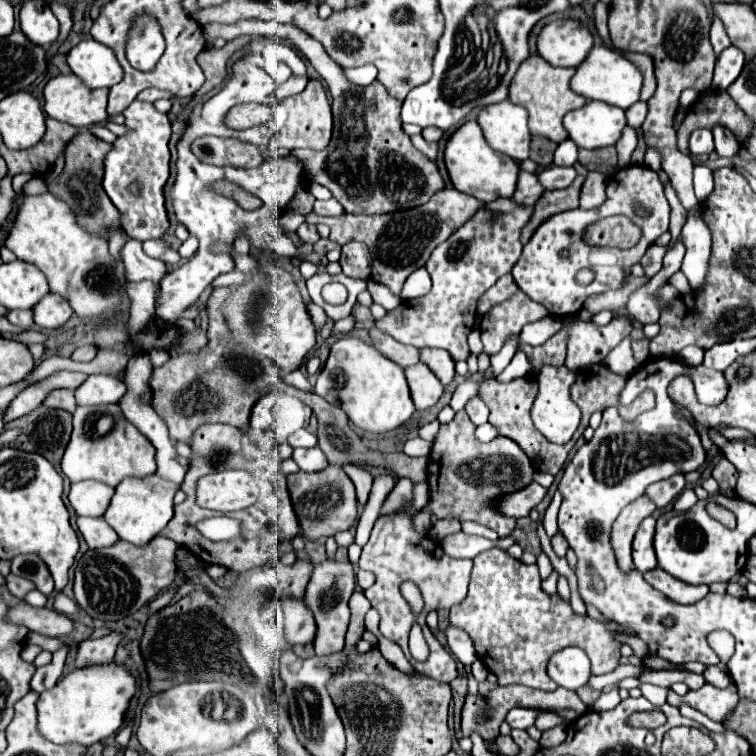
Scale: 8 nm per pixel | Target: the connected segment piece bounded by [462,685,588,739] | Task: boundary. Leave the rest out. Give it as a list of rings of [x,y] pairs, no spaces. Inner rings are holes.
[[[508,685],[508,687],[496,687],[494,691],[490,691],[490,695],[486,697],[486,707],[484,707],[484,699],[480,697],[466,697],[464,709],[462,709],[462,731],[464,737],[470,735],[472,731],[480,731],[480,735],[484,739],[494,739],[498,735],[498,727],[504,721],[506,713],[514,707],[528,707],[528,709],[542,709],[542,711],[562,711],[562,709],[574,709],[578,715],[586,713],[586,705],[580,701],[580,697],[576,695],[576,691],[558,687],[556,691],[540,691],[540,689],[532,689],[532,687],[524,687],[524,685]]]

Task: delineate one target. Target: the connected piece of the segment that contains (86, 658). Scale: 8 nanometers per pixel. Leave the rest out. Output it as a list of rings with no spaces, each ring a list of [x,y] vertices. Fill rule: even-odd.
[[[110,633],[110,635],[100,637],[100,639],[82,641],[78,647],[78,653],[76,653],[76,661],[74,661],[76,669],[112,663],[120,637],[122,637],[120,633]]]

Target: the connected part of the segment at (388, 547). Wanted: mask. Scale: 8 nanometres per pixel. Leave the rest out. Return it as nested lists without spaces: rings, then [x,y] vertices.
[[[416,483],[414,491],[412,491],[412,499],[408,503],[408,507],[398,509],[396,513],[388,513],[384,517],[378,517],[370,541],[364,545],[362,549],[362,557],[360,557],[360,569],[372,571],[376,575],[376,583],[364,591],[364,595],[370,599],[372,607],[380,613],[380,635],[398,643],[406,655],[406,659],[416,667],[418,673],[436,679],[440,683],[450,683],[452,679],[458,677],[456,671],[456,659],[438,643],[438,639],[432,635],[432,631],[426,627],[424,615],[420,613],[418,621],[422,625],[422,633],[424,639],[428,643],[430,655],[426,661],[416,661],[410,653],[408,647],[408,635],[410,635],[410,627],[414,623],[414,615],[408,609],[408,601],[402,597],[400,593],[400,585],[404,581],[414,581],[424,597],[424,613],[436,611],[436,609],[450,609],[458,603],[464,601],[466,593],[468,593],[468,581],[470,581],[470,571],[472,571],[472,559],[452,559],[450,555],[444,553],[444,549],[440,547],[438,541],[418,533],[414,529],[414,513],[420,511],[426,503],[430,501],[430,489],[428,483]]]

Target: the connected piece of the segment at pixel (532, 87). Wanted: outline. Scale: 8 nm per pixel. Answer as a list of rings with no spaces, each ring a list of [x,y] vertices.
[[[538,53],[530,55],[520,69],[516,71],[512,83],[510,83],[510,101],[518,103],[522,107],[526,107],[530,111],[530,133],[532,135],[542,135],[548,137],[554,143],[562,143],[564,139],[568,139],[566,129],[562,127],[562,117],[572,111],[578,109],[586,103],[584,97],[576,95],[570,89],[570,79],[574,75],[574,69],[566,69],[566,67],[552,67],[550,63],[546,63],[546,59],[542,59]]]

